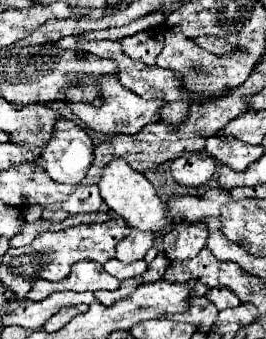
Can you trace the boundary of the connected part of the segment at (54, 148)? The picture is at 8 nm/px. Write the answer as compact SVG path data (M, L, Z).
M60 119L56 123L56 133L52 133L52 141L48 141L48 145L44 149L30 151L30 155L32 155L30 159L40 163L54 181L78 185L86 177L86 173L94 161L94 143L88 137L88 133L82 127L78 127L74 121Z

